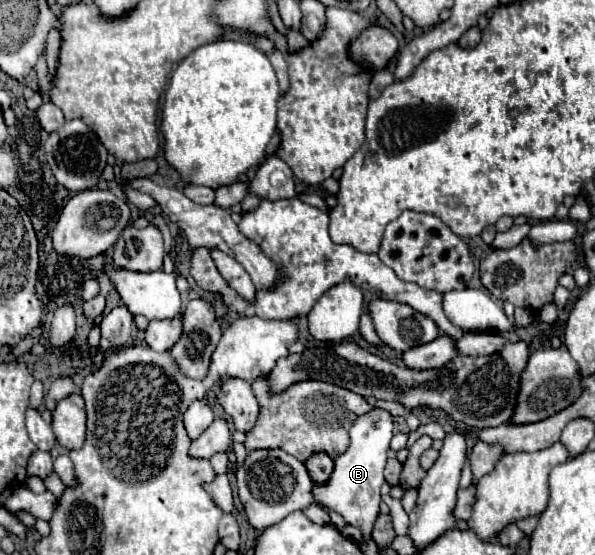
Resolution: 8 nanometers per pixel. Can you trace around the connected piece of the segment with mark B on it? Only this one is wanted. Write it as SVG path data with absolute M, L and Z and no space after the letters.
M374 407L370 413L358 417L350 427L350 447L334 459L334 473L326 485L312 485L312 495L318 507L340 513L348 525L360 527L364 539L370 539L374 521L380 507L380 487L384 483L384 465L390 451L390 439L394 429L394 417Z

